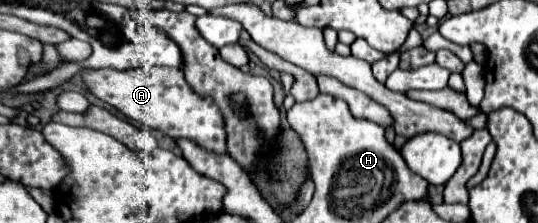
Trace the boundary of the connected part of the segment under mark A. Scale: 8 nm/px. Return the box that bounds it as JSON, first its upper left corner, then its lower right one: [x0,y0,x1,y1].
[83,67,227,153]

